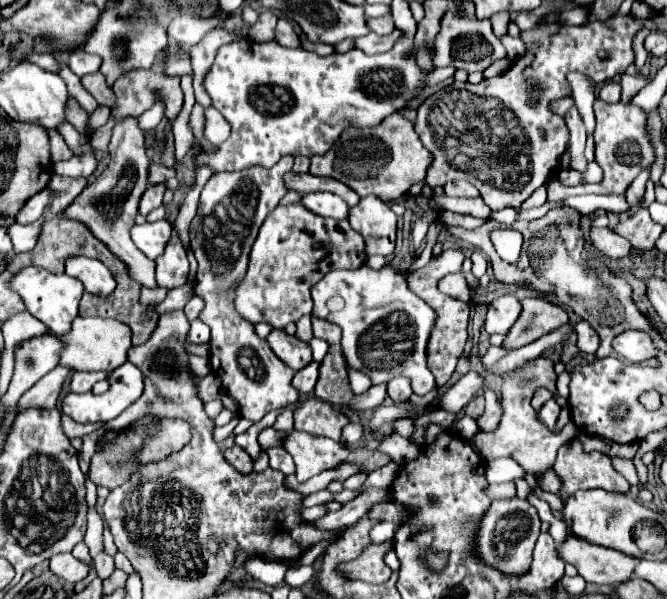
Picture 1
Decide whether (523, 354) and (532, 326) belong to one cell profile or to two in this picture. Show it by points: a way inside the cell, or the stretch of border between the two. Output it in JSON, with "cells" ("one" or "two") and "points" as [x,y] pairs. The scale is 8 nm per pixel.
{"cells":"two","points":[[501,345],[507,352],[514,352],[519,348],[527,347],[529,344],[542,339],[543,336],[557,331],[568,323]]}

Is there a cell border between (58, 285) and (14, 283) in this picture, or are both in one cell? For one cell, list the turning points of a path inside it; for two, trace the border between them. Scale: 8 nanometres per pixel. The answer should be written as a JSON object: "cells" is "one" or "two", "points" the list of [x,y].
{"cells":"one","points":[[36,289]]}

